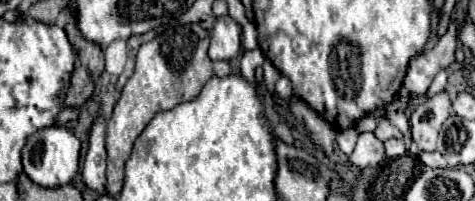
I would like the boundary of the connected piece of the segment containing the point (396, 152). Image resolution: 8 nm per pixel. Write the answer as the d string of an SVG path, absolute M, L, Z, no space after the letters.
M387 140L385 150L387 150L389 158L399 158L405 154L405 144L403 144L403 140Z

